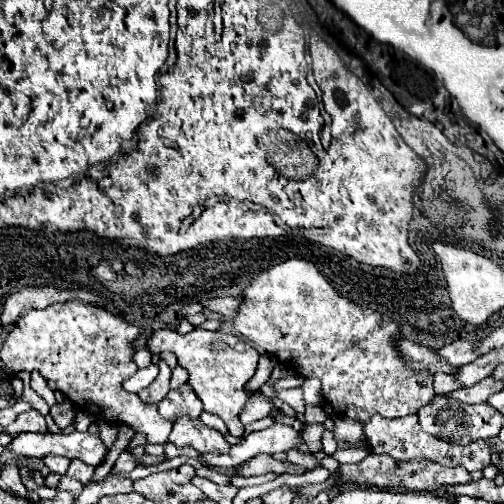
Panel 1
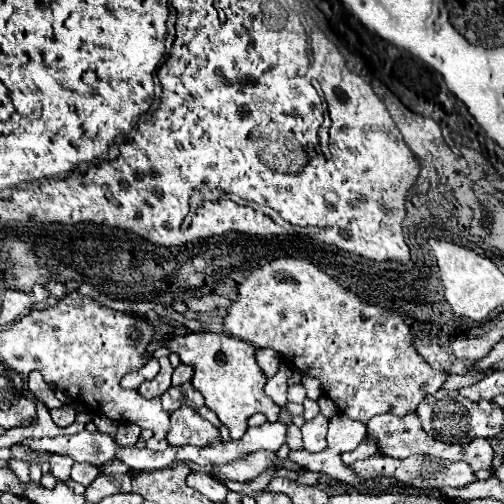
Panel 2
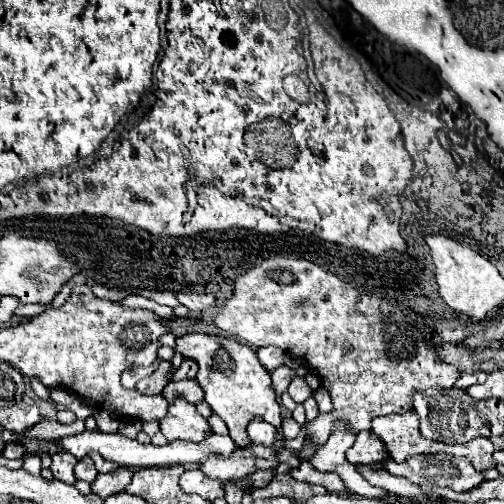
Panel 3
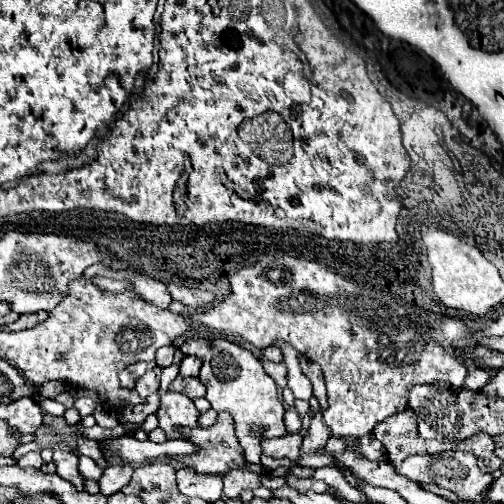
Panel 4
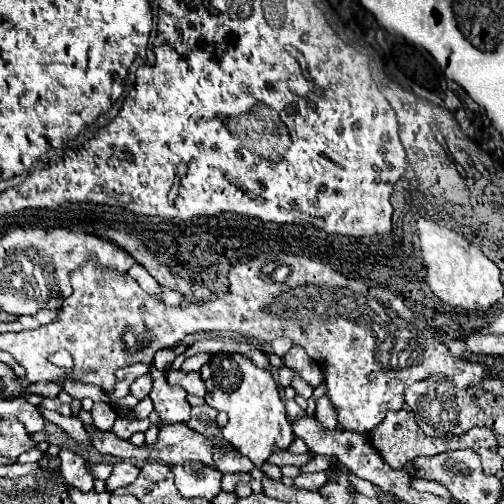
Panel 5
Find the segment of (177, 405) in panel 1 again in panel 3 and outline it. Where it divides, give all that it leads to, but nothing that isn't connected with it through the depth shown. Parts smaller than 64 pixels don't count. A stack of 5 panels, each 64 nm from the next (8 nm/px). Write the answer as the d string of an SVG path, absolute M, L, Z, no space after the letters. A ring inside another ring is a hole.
M192 378L192 380L182 380L182 382L170 382L168 388L164 388L162 396L166 400L174 400L176 396L180 396L192 404L198 404L204 398L204 392L202 392L200 384Z

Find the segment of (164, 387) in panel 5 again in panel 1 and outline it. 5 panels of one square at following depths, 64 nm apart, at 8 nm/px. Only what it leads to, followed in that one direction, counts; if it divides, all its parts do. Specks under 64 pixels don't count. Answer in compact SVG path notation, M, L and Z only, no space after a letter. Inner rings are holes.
M178 416L174 420L174 428L168 436L168 442L178 448L190 446L198 452L228 452L230 444L222 438L222 434L214 428L208 428L200 418Z

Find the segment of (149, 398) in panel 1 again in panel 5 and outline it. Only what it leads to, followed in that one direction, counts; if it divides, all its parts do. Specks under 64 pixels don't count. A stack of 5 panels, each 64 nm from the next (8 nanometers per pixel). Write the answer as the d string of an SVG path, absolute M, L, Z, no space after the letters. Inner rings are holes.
M140 376L140 378L136 378L134 382L132 382L132 386L130 386L130 394L132 396L136 396L136 398L146 398L148 394L150 394L150 376Z

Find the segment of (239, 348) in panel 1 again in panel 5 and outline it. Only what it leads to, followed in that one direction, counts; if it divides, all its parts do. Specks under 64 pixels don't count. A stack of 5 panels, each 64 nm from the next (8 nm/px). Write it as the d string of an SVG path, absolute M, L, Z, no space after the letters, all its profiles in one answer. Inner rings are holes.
M214 354L212 360L204 364L200 374L208 388L204 396L206 404L214 410L222 410L228 414L228 424L222 430L224 440L232 442L244 456L248 456L254 462L254 466L262 468L264 474L268 474L274 480L280 480L280 468L268 464L268 458L276 452L288 450L296 436L286 416L284 402L280 400L278 384L272 378L270 370L258 368L250 358L242 354Z

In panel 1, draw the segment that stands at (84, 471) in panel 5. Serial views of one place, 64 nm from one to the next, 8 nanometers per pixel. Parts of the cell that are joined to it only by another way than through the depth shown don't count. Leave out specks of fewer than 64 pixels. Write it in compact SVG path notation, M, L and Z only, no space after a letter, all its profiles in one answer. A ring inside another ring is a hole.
M44 456L44 464L46 464L52 472L64 476L66 470L68 470L68 466L70 466L70 460L64 458L64 456Z

